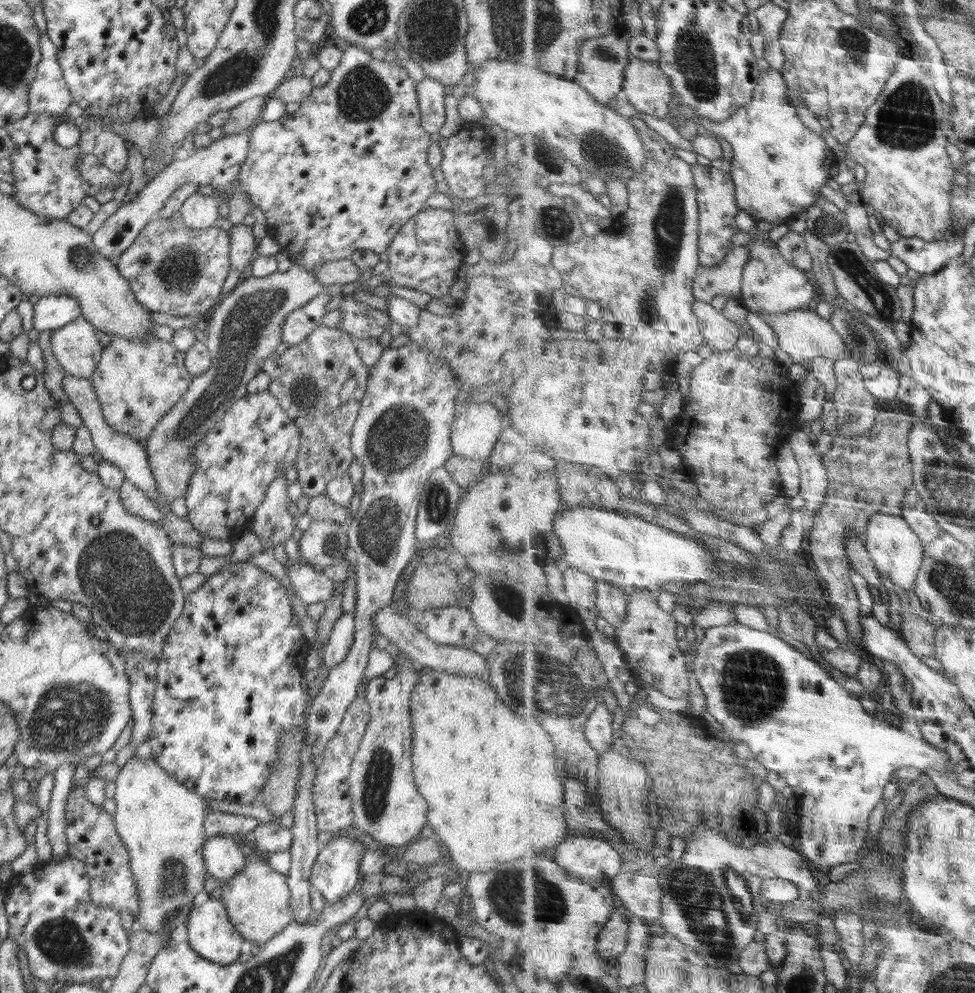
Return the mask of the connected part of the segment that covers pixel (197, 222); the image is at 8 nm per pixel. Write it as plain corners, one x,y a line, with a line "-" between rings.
198,192
186,199
178,214
182,215
180,222
193,229
215,227
220,220
215,197
204,196

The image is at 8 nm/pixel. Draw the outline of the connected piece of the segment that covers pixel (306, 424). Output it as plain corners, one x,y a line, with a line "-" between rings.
321,324
306,337
306,340
303,340
300,344
291,346
288,350
286,350
286,352
284,352
284,354
277,356
273,353
267,360
264,360
261,370
270,375
271,381
268,390
278,399
282,410
286,412
286,416
290,417
290,420
298,427
299,430
299,447
297,450
297,457
295,458
296,470
298,470
298,478
296,481
300,482
302,485
303,494
306,497
315,497
326,493
327,484
332,480
332,478
338,476
339,474
347,474
350,464
355,461
353,452
351,451
351,432
354,421
358,416
360,401
366,392
369,371
356,351
353,338
342,329
326,327

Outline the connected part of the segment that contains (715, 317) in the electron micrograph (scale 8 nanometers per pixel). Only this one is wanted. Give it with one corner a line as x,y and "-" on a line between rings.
698,301
693,307
702,332
712,348
718,351
737,349
738,341
744,335
744,326
730,321
722,310
716,310
711,303

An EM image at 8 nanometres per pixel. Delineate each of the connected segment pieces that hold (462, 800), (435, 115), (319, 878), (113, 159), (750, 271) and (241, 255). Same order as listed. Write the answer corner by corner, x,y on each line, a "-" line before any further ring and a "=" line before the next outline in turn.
418,668
418,682
416,682
410,696
411,716
411,759
414,765
413,773
415,785
420,794
428,803
427,823
432,827
436,838
444,842
450,850
452,863
456,870
473,872
488,872
502,864
520,859
520,856
538,856
540,854
554,853
574,833
568,828
566,814
564,814
564,786
566,781
561,776
560,757
557,755
557,744
553,736
534,718
526,720
514,714
508,706
498,697
490,683
480,682
479,678
465,677
464,675
=
428,77
416,83
421,125
430,135
440,132
445,124
444,88
440,82
=
346,836
332,838
318,853
309,878
310,884
326,899
327,904
344,898
360,880
359,869
364,844
=
99,131
96,138
96,147
94,156
110,170
122,171
126,165
129,156
124,139
113,131
=
744,238
743,241
749,248
751,258
744,270
741,296
748,310
760,314
786,314
793,310
808,308
810,302
818,298
812,274
786,260
778,246
769,246
764,239
=
243,223
233,226
229,232
229,247
232,270
242,272
257,256
252,228

